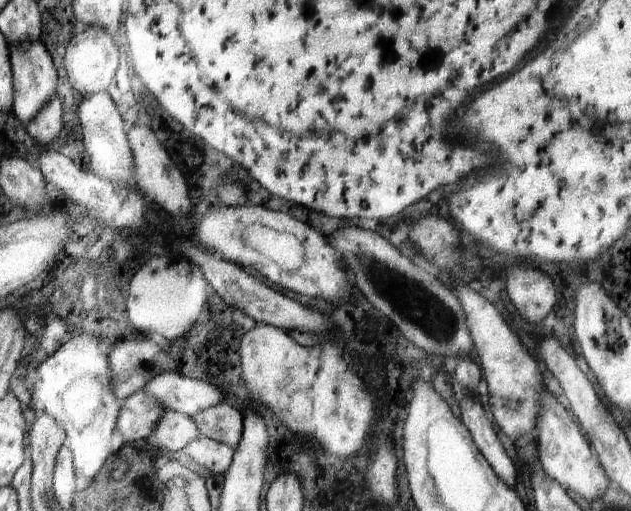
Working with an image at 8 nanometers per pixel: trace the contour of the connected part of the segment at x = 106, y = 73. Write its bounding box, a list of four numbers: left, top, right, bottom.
[64,25,119,96]

